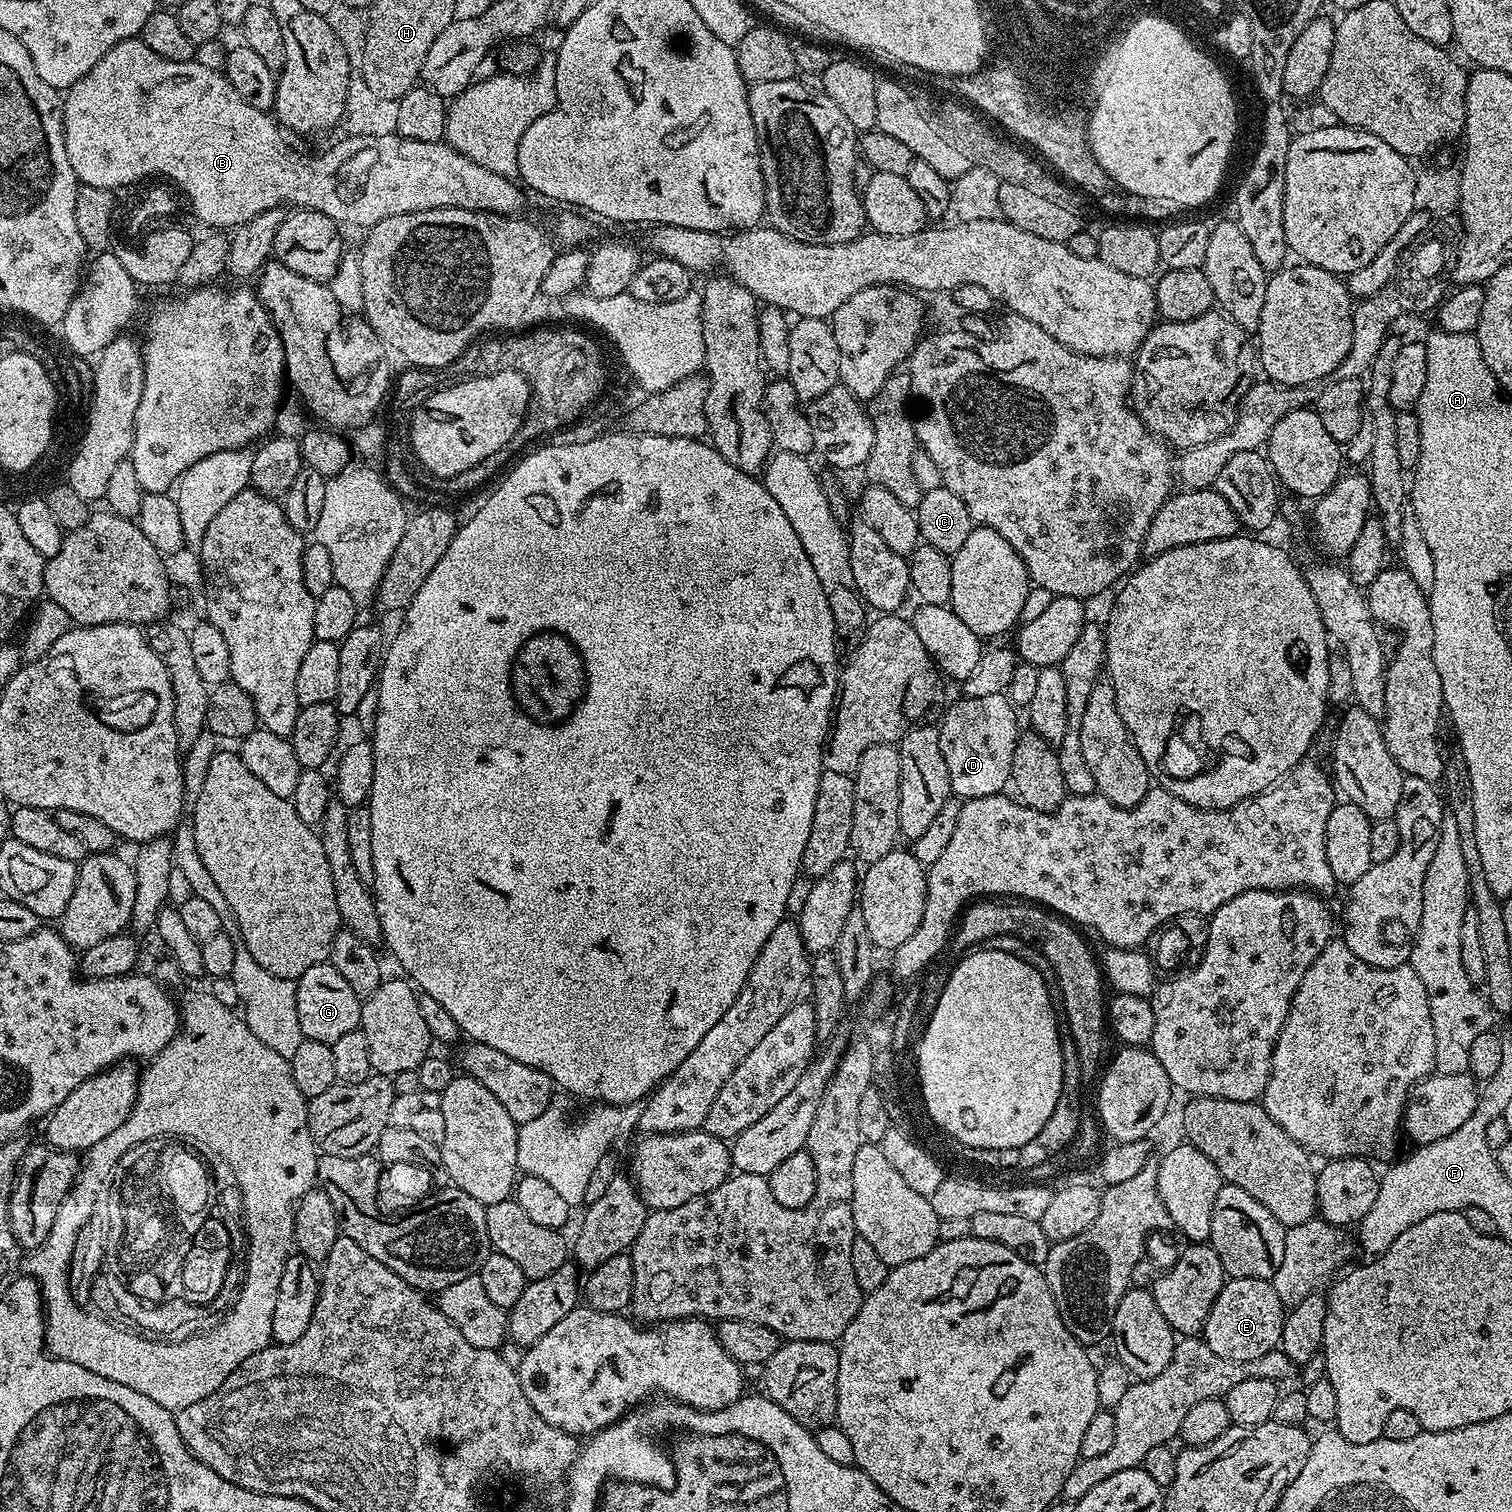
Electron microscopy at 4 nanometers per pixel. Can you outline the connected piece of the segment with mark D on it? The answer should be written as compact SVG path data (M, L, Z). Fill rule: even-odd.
M1002 692L964 696L957 704L951 704L939 717L938 727L942 758L946 758L946 770L950 770L952 795L965 801L1003 793L1012 778L1014 746L1018 735L1017 709Z

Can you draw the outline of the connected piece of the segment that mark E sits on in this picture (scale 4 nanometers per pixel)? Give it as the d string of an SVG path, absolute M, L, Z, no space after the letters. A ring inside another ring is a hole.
M1258 1278L1225 1279L1222 1290L1204 1323L1202 1339L1218 1358L1253 1360L1279 1345L1286 1307L1279 1300L1271 1280Z

